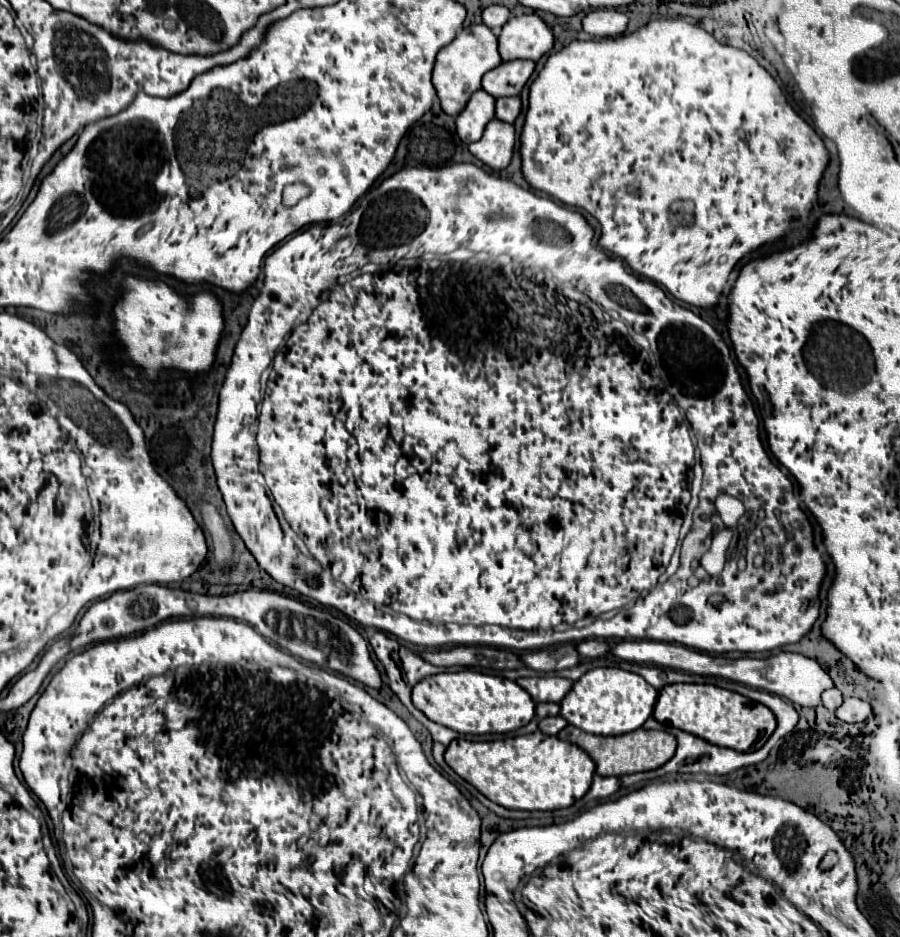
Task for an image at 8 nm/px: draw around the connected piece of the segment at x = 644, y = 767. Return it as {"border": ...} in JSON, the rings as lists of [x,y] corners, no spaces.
{"border":[[[567,726],[557,736],[575,746],[581,746],[593,758],[599,776],[625,776],[625,774],[635,774],[635,772],[657,770],[659,766],[669,762],[677,750],[675,736],[671,736],[669,732],[645,730],[645,728],[627,732],[621,736],[591,736],[575,726]]]}

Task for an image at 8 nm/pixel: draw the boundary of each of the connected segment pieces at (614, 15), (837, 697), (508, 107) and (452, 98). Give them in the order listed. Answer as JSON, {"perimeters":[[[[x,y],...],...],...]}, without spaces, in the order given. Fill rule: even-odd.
{"perimeters":[[[[595,10],[583,18],[583,30],[593,38],[617,38],[629,26],[629,18],[617,10]]],[[[831,688],[831,690],[823,692],[823,706],[829,712],[835,712],[841,704],[843,704],[843,696],[841,696],[841,692],[837,688]]],[[[515,96],[515,98],[497,98],[495,118],[513,124],[515,118],[519,116],[519,112],[521,112],[521,98],[519,96]]],[[[473,24],[461,30],[461,34],[437,54],[437,62],[433,68],[433,86],[441,98],[441,106],[447,114],[457,116],[471,94],[481,88],[481,78],[485,72],[501,64],[501,56],[497,52],[497,36],[485,24]]]]}

